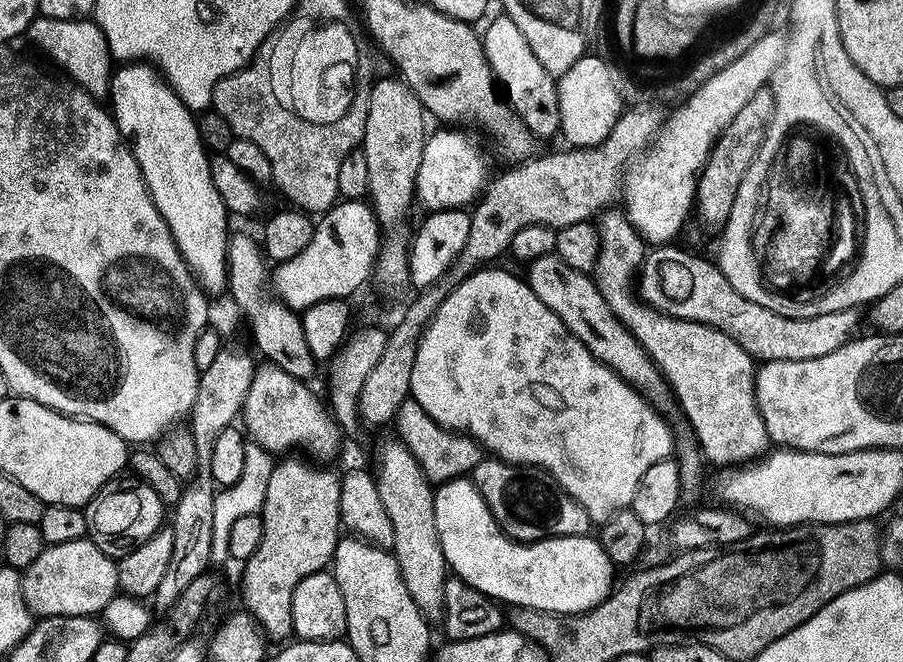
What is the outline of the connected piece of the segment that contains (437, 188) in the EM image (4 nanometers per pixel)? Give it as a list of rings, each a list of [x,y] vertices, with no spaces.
[[[440,130],[425,139],[422,162],[419,163],[415,199],[428,212],[443,209],[467,209],[475,205],[488,184],[488,168],[478,149],[460,130]]]

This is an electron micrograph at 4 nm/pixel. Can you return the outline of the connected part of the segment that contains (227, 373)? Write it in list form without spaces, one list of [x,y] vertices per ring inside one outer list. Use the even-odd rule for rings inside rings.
[[[223,347],[214,358],[214,363],[206,371],[200,373],[198,394],[190,413],[190,431],[194,450],[196,451],[196,474],[187,481],[182,498],[174,506],[170,516],[170,527],[174,534],[174,554],[170,554],[170,566],[166,566],[166,574],[162,574],[162,582],[158,582],[158,590],[154,597],[157,609],[166,610],[194,582],[194,578],[205,575],[212,562],[211,543],[213,541],[214,502],[218,485],[212,479],[210,458],[214,450],[214,442],[224,428],[233,427],[244,410],[246,390],[250,390],[250,382],[254,371],[254,363],[244,352],[236,348]]]

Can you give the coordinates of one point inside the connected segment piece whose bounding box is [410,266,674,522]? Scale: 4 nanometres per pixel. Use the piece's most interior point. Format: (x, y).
(495, 363)

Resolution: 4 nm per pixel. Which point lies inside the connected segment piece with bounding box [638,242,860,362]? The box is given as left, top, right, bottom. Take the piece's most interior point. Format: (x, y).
(672, 281)

